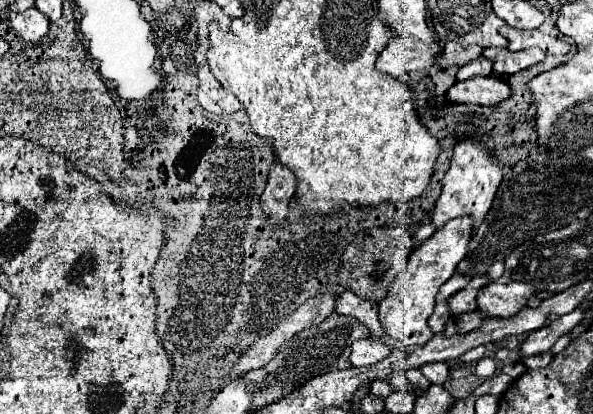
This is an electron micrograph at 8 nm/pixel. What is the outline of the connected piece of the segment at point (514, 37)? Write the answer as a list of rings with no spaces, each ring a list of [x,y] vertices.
[[[501,26],[501,34],[509,40],[509,50],[525,50],[529,46],[537,46],[541,34],[537,30],[517,30],[511,26]]]

